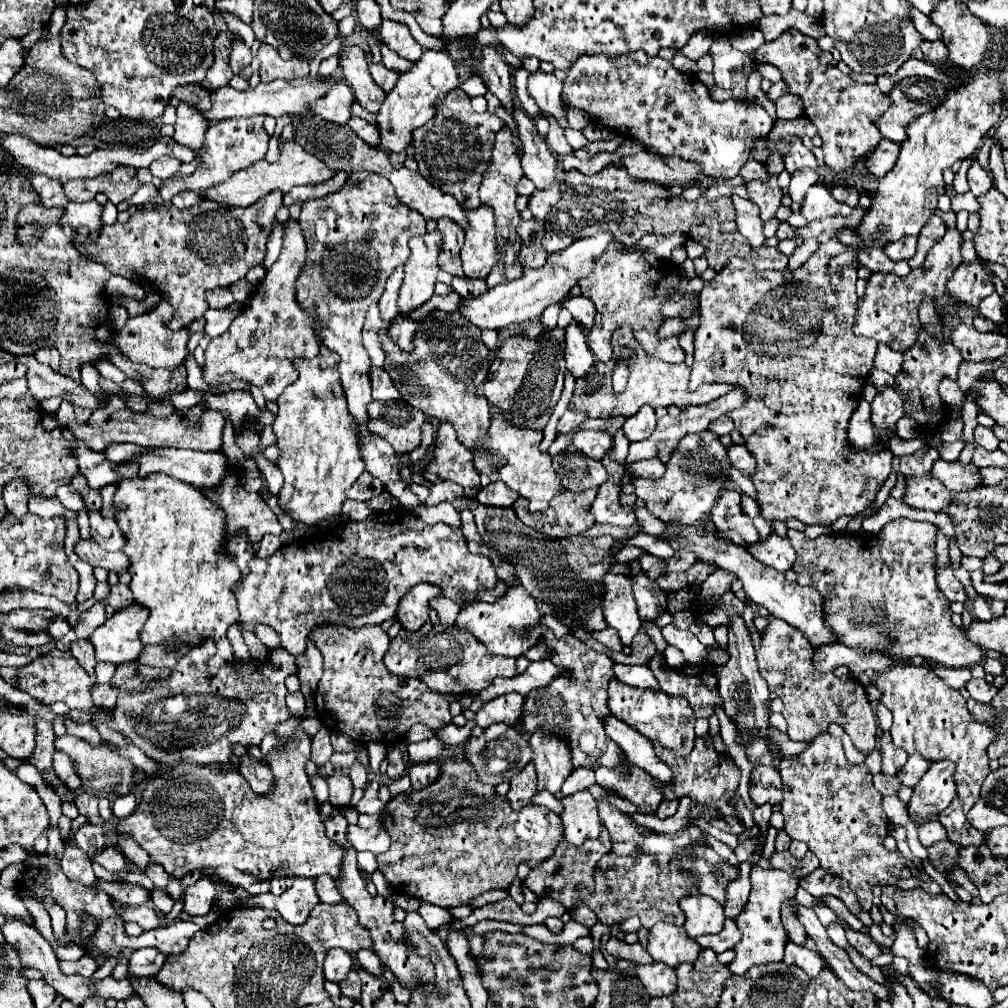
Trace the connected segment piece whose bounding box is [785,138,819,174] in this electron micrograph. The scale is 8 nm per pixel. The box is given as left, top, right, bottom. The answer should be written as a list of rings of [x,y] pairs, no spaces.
[[[793,138],[791,146],[789,146],[789,156],[785,158],[785,168],[787,168],[789,174],[793,174],[793,172],[797,172],[797,170],[801,170],[805,166],[809,166],[813,170],[819,168],[813,152],[803,146],[801,138]]]

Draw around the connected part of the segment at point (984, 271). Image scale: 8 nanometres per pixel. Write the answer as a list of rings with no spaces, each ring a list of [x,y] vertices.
[[[979,260],[961,264],[949,278],[947,290],[951,300],[957,300],[957,304],[969,304],[977,312],[979,302],[995,290],[991,284],[991,270]]]

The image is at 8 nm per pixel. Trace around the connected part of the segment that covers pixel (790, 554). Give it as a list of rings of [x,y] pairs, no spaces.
[[[771,534],[769,540],[759,540],[747,548],[757,560],[763,564],[777,568],[779,572],[787,572],[795,566],[797,554],[787,538],[781,538],[777,534]]]

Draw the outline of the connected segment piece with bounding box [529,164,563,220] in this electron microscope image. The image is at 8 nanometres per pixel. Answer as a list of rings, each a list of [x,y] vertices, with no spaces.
[[[558,164],[555,184],[549,187],[549,190],[537,190],[537,192],[533,192],[533,196],[529,198],[529,210],[533,212],[535,218],[547,220],[549,218],[549,212],[553,210],[553,206],[561,199],[562,195],[559,189],[559,182],[562,173],[563,168]]]

